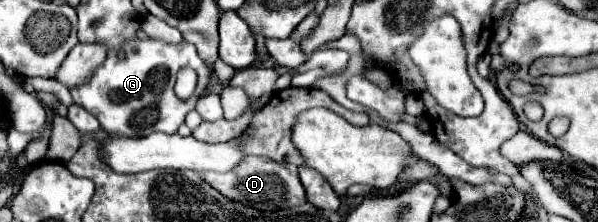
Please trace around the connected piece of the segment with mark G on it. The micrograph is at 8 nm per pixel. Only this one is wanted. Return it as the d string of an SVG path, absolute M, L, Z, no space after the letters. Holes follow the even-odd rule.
M151 37L131 39L121 45L121 51L125 53L123 61L117 59L117 51L119 49L111 49L107 53L107 59L93 71L89 81L69 89L73 103L89 109L89 113L97 117L101 129L107 133L125 137L143 137L155 131L177 133L179 125L185 121L185 115L195 109L197 99L207 89L213 69L197 55L197 49L187 41L173 45ZM181 67L191 67L199 75L195 95L189 101L179 101L173 93L173 83Z

